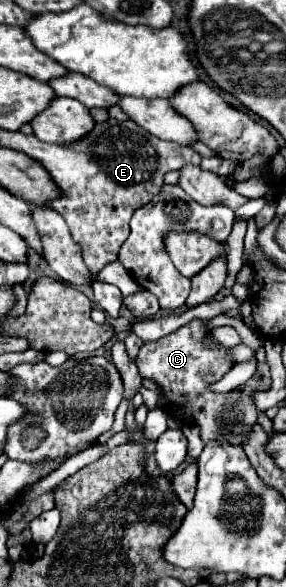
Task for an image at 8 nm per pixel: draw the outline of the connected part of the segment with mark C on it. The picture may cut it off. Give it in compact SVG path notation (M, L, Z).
M193 319L175 333L159 341L145 343L137 355L139 373L161 387L165 413L169 411L169 415L181 421L181 425L197 425L203 431L203 443L209 443L209 439L229 439L229 443L243 447L245 435L253 425L257 425L259 409L251 391L235 389L229 393L217 393L209 389L211 383L219 381L233 367L233 359L229 349L219 347L219 343L215 347L207 347L205 337L211 337L207 321Z

